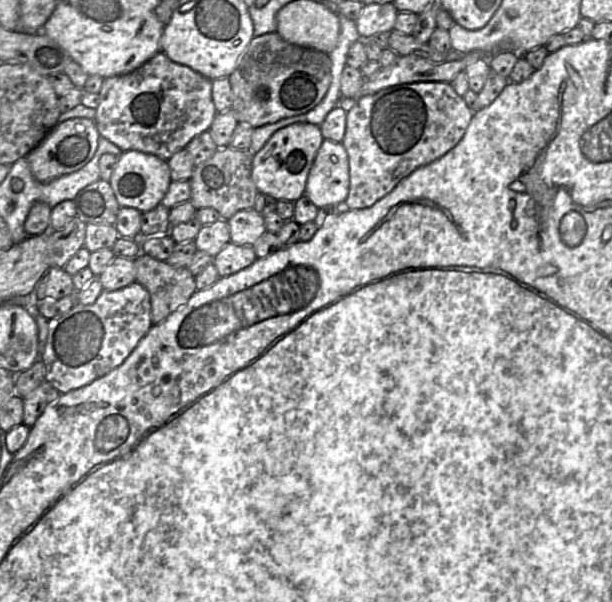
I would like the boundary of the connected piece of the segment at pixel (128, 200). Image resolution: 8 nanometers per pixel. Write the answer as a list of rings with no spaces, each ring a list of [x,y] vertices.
[[[125,151],[117,157],[109,183],[121,207],[131,207],[145,212],[153,209],[163,199],[172,182],[167,161],[140,151]]]

